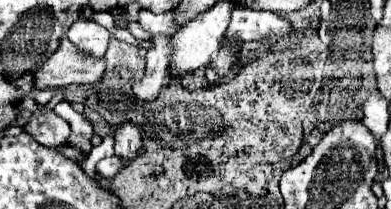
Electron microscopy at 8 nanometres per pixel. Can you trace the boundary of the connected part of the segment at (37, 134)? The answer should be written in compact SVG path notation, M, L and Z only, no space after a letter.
M61 95L52 97L50 103L40 111L36 111L30 117L30 121L22 127L24 133L28 133L30 137L34 137L38 143L46 147L66 145L66 137L70 135L70 125L60 115L54 113L54 105L62 100Z

